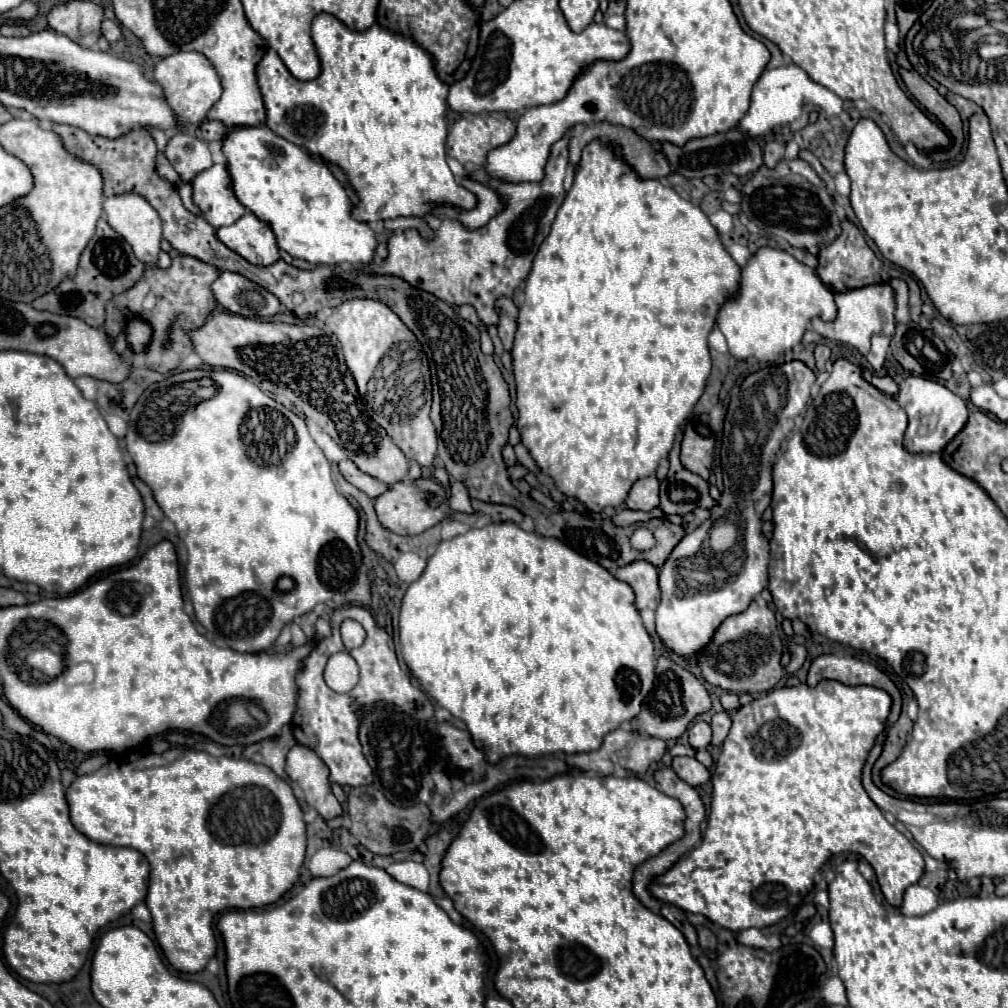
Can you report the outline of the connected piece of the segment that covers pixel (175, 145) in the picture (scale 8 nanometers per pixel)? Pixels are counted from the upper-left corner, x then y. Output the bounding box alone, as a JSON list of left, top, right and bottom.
[165,132,213,182]

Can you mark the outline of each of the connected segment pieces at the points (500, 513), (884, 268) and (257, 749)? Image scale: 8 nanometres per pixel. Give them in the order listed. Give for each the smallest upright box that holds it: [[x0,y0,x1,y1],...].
[[471,500,523,524],[817,220,921,320],[243,734,295,780]]

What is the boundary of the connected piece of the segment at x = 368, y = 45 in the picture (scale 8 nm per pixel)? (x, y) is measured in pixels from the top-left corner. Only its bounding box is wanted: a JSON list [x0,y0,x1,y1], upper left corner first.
[257,14,477,224]

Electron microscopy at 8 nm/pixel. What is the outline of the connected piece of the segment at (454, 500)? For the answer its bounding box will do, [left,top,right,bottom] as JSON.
[449,478,473,512]

